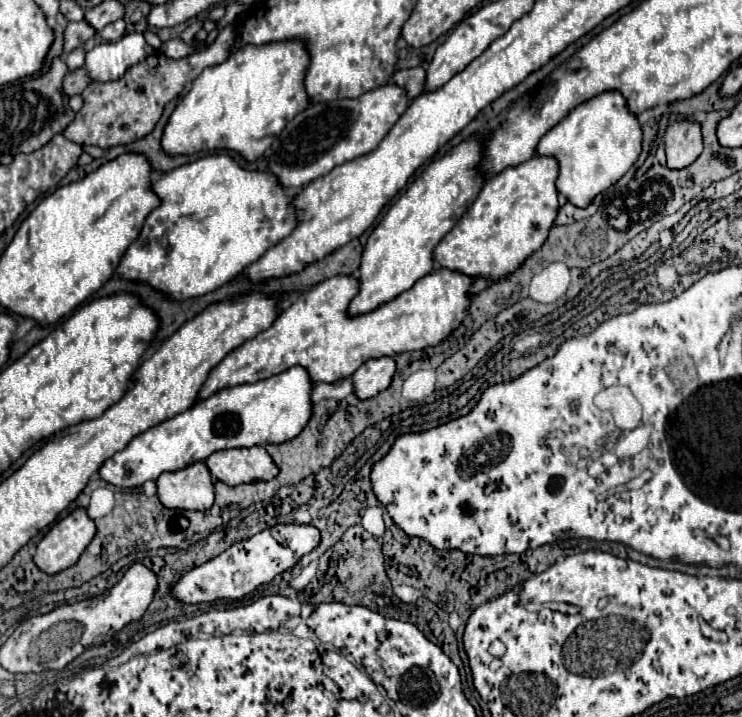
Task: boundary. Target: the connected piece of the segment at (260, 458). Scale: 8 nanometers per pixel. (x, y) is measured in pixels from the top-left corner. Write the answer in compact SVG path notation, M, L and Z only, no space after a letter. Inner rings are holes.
M263 446L219 450L213 452L205 464L217 480L229 486L239 486L255 480L271 480L279 472Z

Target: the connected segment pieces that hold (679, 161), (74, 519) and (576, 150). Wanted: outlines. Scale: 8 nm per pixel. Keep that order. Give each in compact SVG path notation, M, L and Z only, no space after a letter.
M675 122L665 132L667 168L685 168L693 164L703 150L701 128L697 122Z
M75 508L73 512L69 512L65 518L61 518L37 544L37 552L35 552L35 564L47 572L47 574L57 574L69 566L73 566L79 556L83 554L83 550L89 546L89 542L95 536L95 524L93 520L87 516L85 508Z
M603 92L571 110L555 124L537 144L537 154L559 160L557 190L579 208L615 184L639 158L643 130L637 116L627 108L627 100L619 92Z

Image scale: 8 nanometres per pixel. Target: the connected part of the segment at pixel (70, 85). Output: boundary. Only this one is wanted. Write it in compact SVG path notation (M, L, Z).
M79 68L79 70L69 72L69 74L65 76L65 80L63 80L63 92L71 98L71 96L75 96L75 94L81 94L83 88L85 88L89 82L91 82L91 80L89 80L85 68Z

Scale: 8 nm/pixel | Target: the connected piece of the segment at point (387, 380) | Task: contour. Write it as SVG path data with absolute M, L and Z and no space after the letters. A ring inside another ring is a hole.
M381 356L381 358L375 358L375 360L367 360L351 376L353 386L355 386L355 394L361 400L373 398L381 390L389 388L393 374L395 374L395 360L393 358Z

